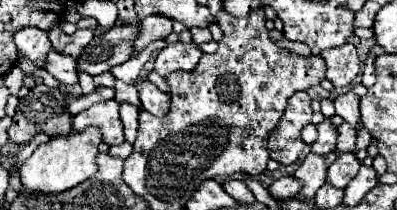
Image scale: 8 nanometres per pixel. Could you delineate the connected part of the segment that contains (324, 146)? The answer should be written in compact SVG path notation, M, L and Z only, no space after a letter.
M325 118L321 124L317 124L317 132L319 138L315 144L311 144L311 152L313 154L329 154L335 150L335 142L337 142L337 128L331 124L329 118Z

